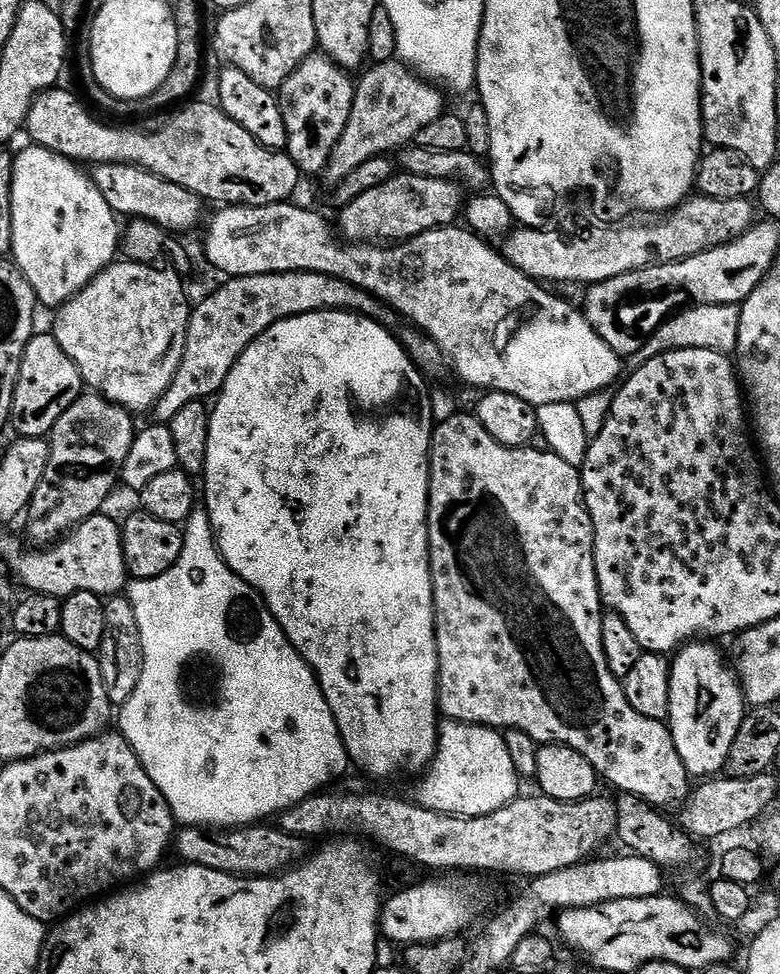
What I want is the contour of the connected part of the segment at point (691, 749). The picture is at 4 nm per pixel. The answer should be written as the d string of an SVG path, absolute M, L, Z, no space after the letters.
M689 642L675 653L670 664L670 710L667 725L672 730L674 746L686 766L689 777L712 778L725 771L738 726L746 715L746 701L737 677L720 661L720 652L708 642Z

